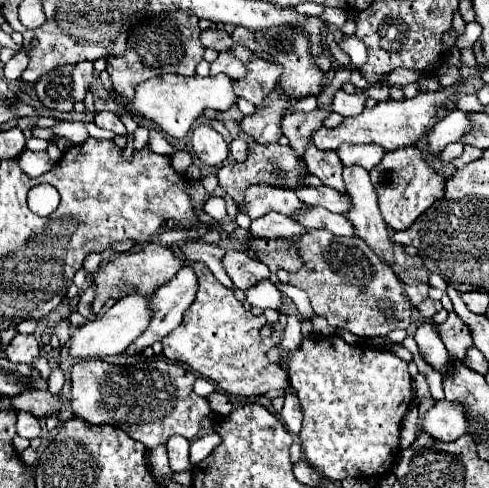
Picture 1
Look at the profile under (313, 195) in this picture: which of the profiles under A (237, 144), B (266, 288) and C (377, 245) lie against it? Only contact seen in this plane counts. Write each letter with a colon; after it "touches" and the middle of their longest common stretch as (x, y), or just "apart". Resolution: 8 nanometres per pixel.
A: apart
B: apart
C: touches (349, 203)

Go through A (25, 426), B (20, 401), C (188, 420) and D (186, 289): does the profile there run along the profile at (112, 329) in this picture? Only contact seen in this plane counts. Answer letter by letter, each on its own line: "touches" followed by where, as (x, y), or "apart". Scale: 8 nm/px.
A: apart
B: apart
C: touches (93, 358)
D: touches (145, 328)

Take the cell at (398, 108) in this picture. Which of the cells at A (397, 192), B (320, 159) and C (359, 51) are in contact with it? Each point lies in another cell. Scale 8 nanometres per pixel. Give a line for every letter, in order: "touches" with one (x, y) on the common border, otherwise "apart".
A: touches (400, 147)
B: touches (321, 150)
C: apart

